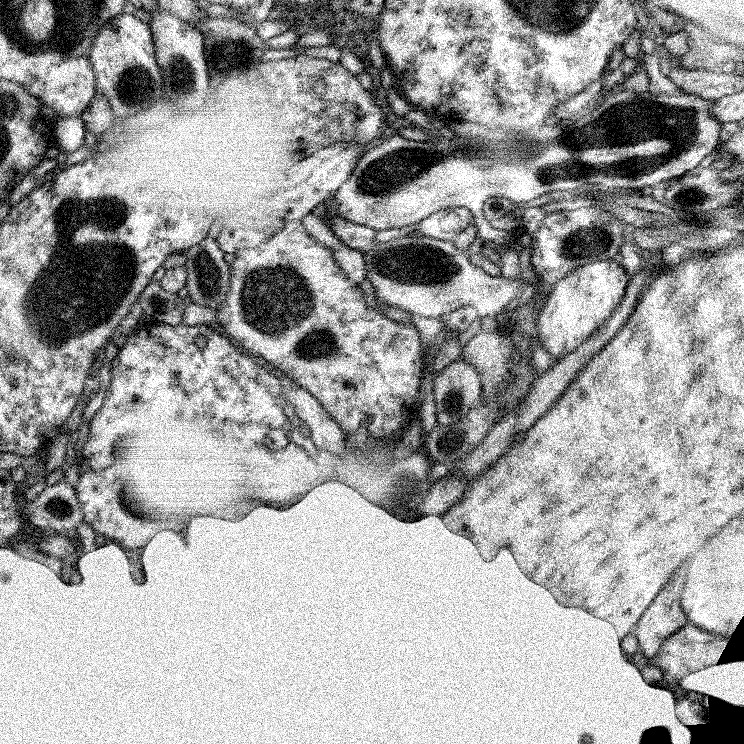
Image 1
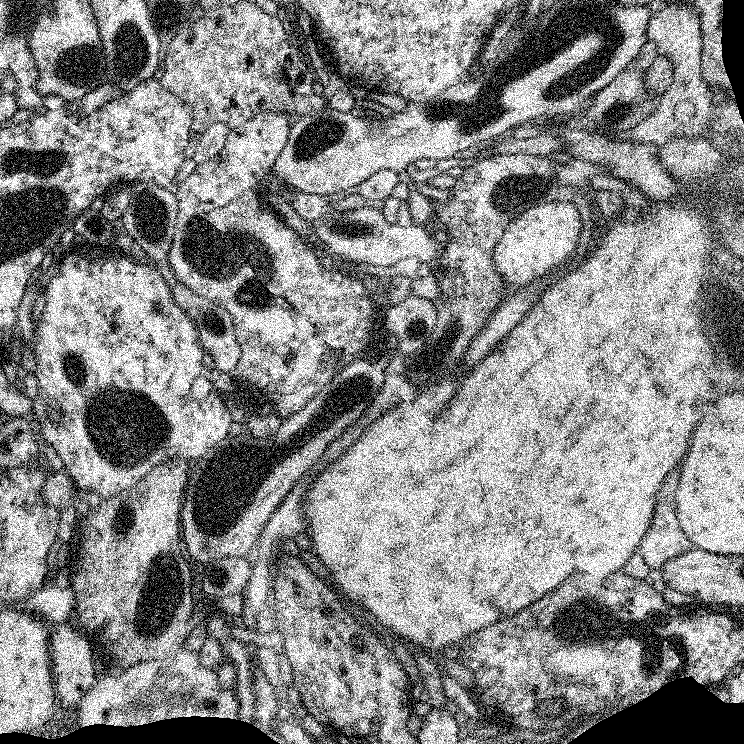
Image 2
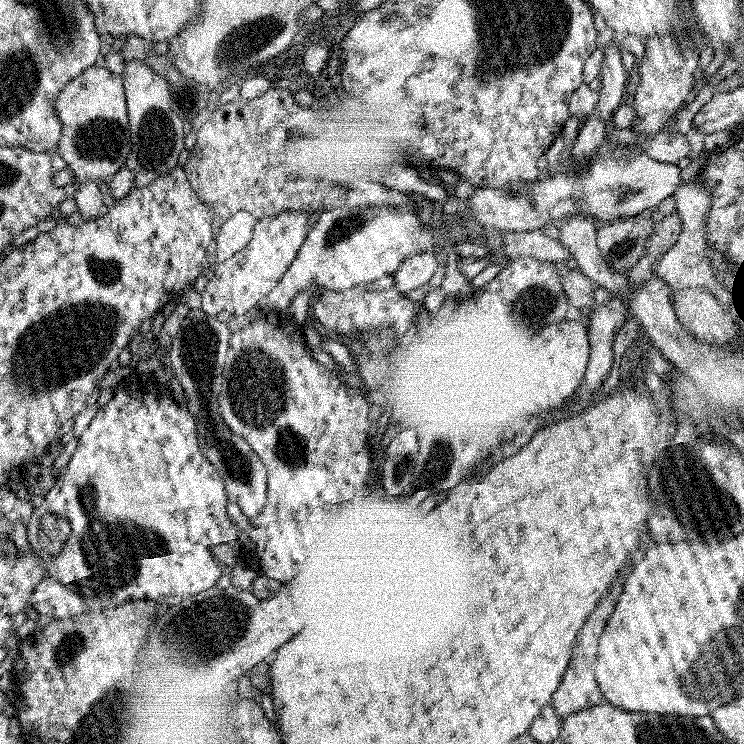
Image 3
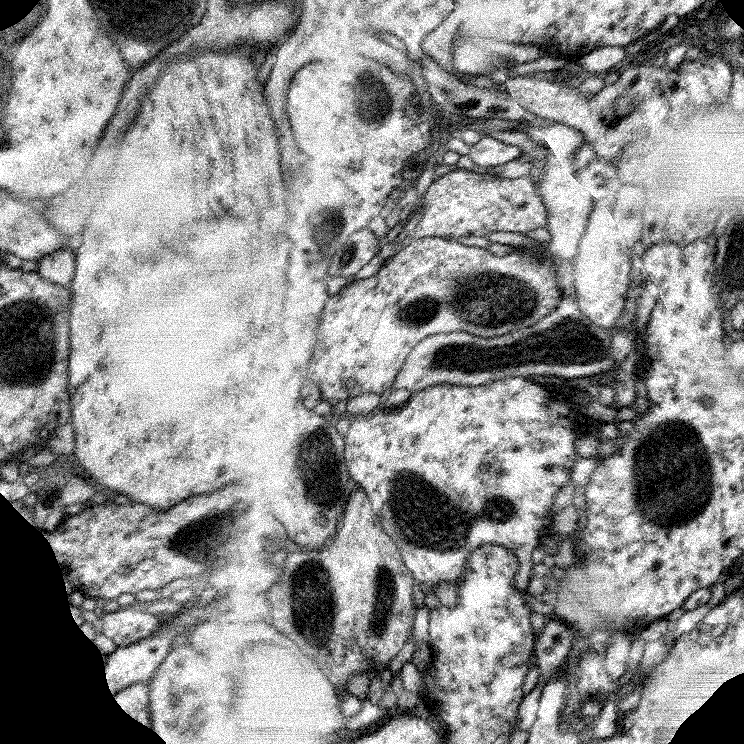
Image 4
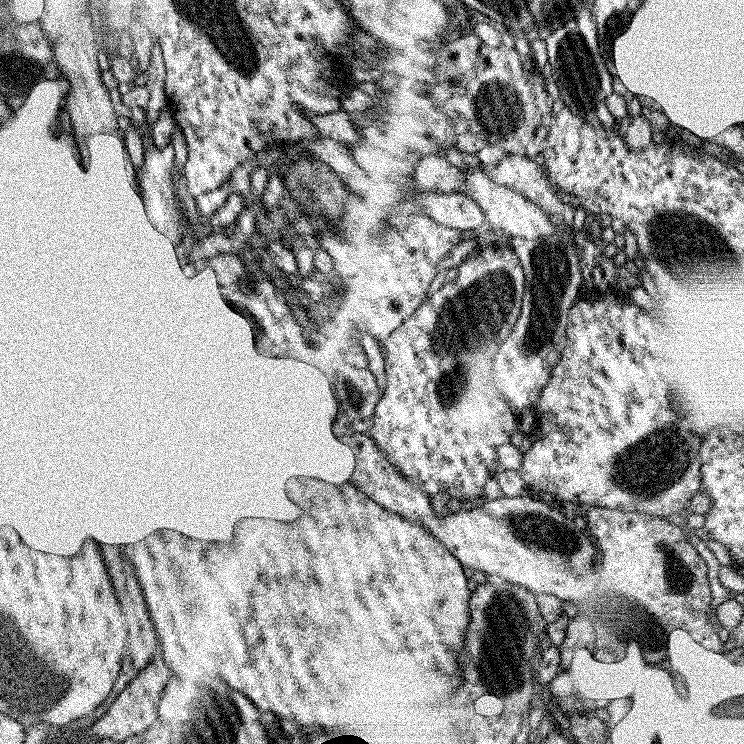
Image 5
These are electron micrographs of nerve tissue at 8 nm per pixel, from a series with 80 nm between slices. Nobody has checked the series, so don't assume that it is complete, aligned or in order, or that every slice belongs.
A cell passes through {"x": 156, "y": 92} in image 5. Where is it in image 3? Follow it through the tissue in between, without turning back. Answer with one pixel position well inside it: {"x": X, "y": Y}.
{"x": 581, "y": 103}

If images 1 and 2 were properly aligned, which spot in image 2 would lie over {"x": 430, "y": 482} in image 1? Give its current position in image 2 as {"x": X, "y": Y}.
{"x": 365, "y": 391}

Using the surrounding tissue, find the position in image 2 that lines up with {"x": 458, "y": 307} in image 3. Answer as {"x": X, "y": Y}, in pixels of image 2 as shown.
{"x": 434, "y": 204}

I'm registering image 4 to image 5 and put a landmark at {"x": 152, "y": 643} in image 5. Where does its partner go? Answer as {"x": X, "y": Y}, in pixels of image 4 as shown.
{"x": 87, "y": 219}

